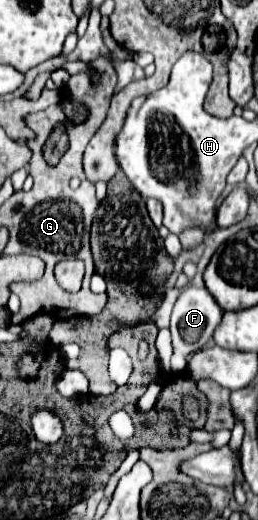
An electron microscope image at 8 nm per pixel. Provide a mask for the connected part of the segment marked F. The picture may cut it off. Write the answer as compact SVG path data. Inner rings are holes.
M186 287L176 305L174 305L174 311L172 311L172 321L170 321L170 333L172 333L172 347L174 347L174 353L172 353L172 361L170 361L170 367L172 367L172 373L182 373L184 367L188 365L186 359L190 355L194 355L198 349L202 349L214 335L216 327L220 325L222 321L222 309L218 307L218 303L214 301L214 297L208 293L208 289L198 289L198 287Z

